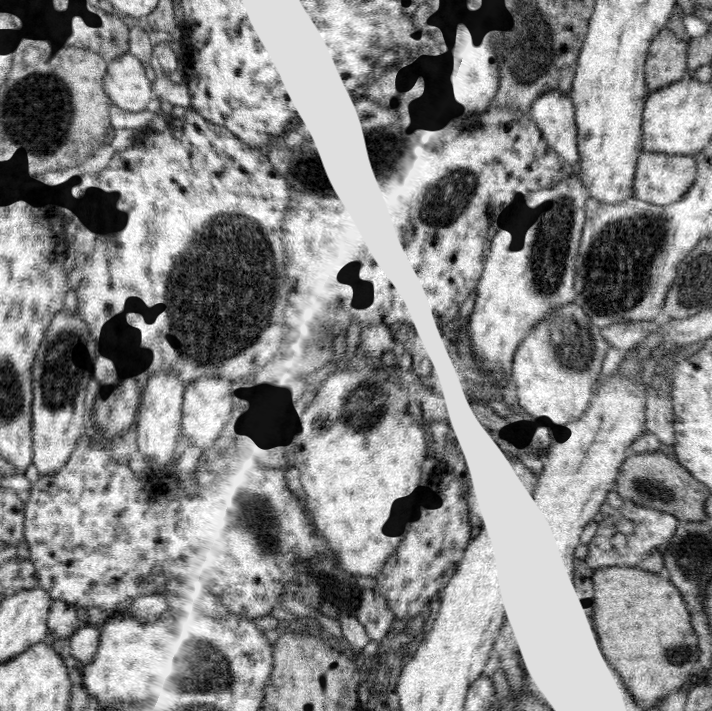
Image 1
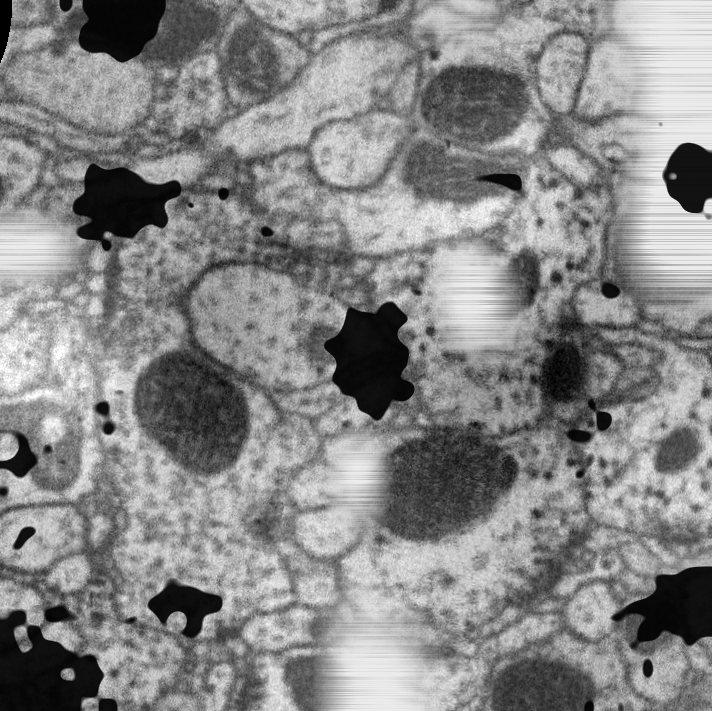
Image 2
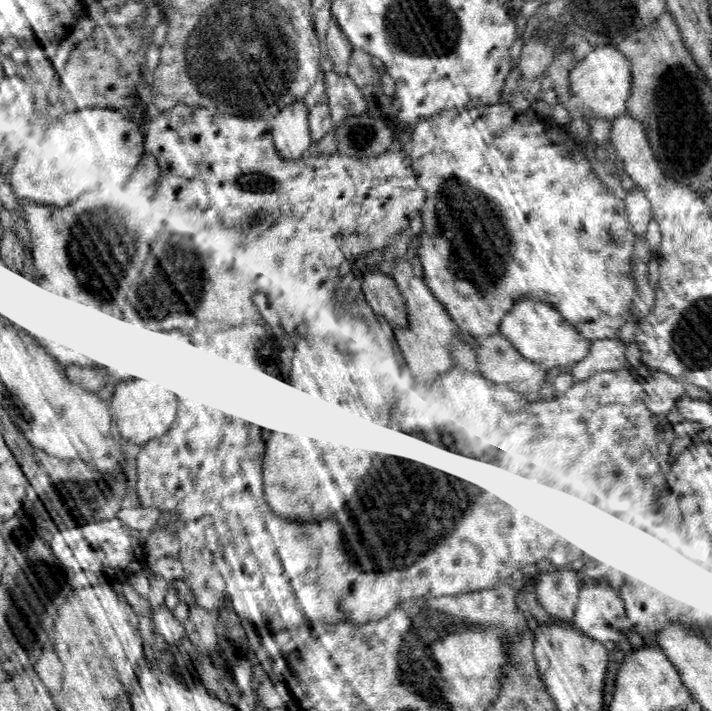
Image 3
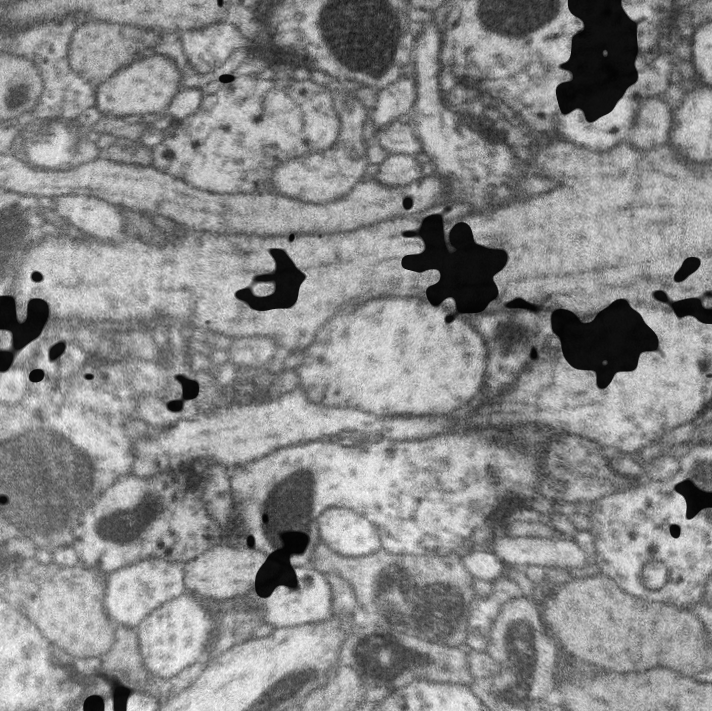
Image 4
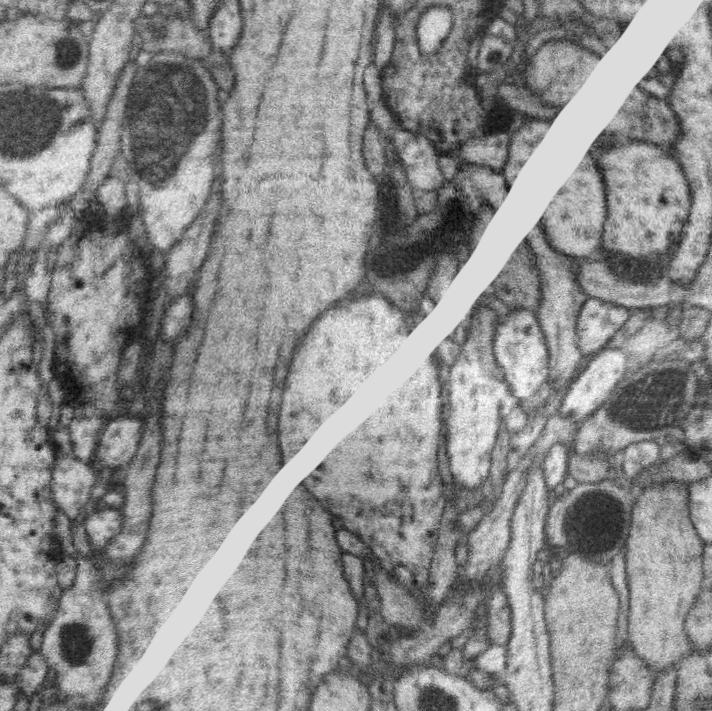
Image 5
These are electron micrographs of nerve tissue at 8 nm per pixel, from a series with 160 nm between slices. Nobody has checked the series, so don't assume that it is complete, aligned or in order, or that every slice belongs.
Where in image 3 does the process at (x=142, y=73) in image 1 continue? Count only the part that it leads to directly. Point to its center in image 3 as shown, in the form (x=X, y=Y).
(x=600, y=82)

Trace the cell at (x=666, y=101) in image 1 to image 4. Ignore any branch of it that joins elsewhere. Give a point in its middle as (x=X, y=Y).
(x=132, y=593)

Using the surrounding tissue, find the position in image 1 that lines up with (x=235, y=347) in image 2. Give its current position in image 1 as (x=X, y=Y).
(x=330, y=485)

